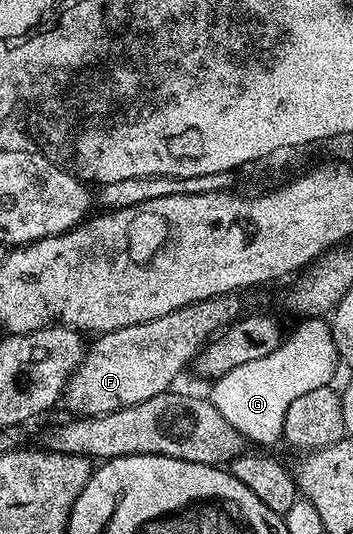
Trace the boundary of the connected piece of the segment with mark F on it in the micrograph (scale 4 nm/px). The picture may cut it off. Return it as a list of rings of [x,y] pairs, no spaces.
[[[230,294],[207,298],[171,314],[163,314],[163,318],[100,333],[94,339],[97,341],[88,345],[85,359],[69,379],[63,397],[64,407],[81,418],[106,416],[170,391],[176,385],[173,383],[177,375],[194,363],[197,353],[242,315],[239,297]]]

